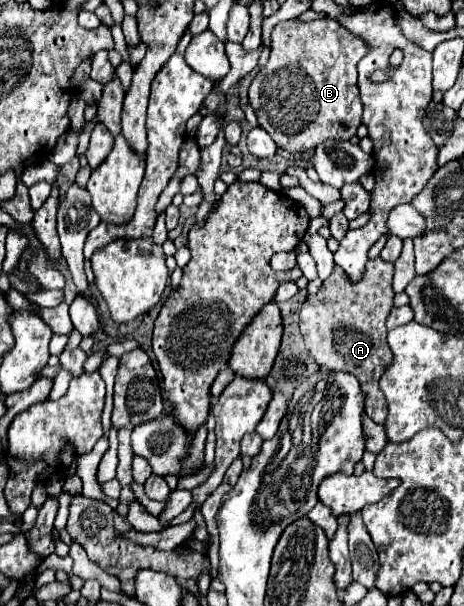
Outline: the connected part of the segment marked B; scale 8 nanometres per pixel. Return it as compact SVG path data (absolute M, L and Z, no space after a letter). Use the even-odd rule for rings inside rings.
M331 17L279 23L271 31L269 63L249 87L249 103L259 127L273 139L283 139L283 149L293 155L315 151L323 139L349 141L361 125L363 105L357 89L357 63L365 53L363 39Z

